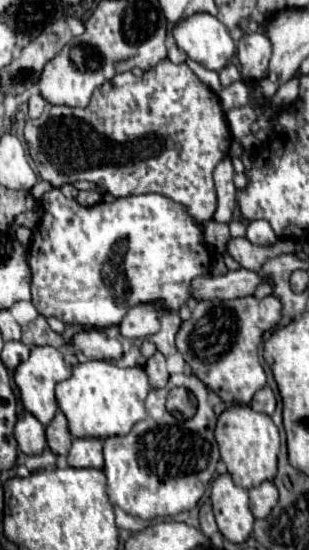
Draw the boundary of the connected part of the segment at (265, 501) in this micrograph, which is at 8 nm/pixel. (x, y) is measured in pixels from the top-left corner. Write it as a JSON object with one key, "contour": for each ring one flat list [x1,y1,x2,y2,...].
{"contour":[[263,482,257,488,249,488,249,506,255,518,267,518,277,504,277,488,273,482]]}

